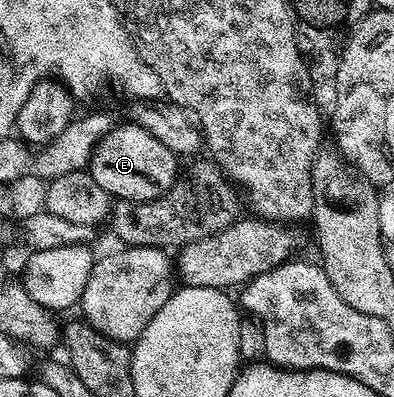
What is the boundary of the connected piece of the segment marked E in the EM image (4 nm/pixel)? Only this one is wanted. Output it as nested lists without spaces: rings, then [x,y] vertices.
[[[139,123],[116,125],[97,145],[88,166],[88,172],[104,191],[115,200],[133,200],[144,203],[162,196],[172,188],[180,175],[179,156],[171,153],[162,141]]]

